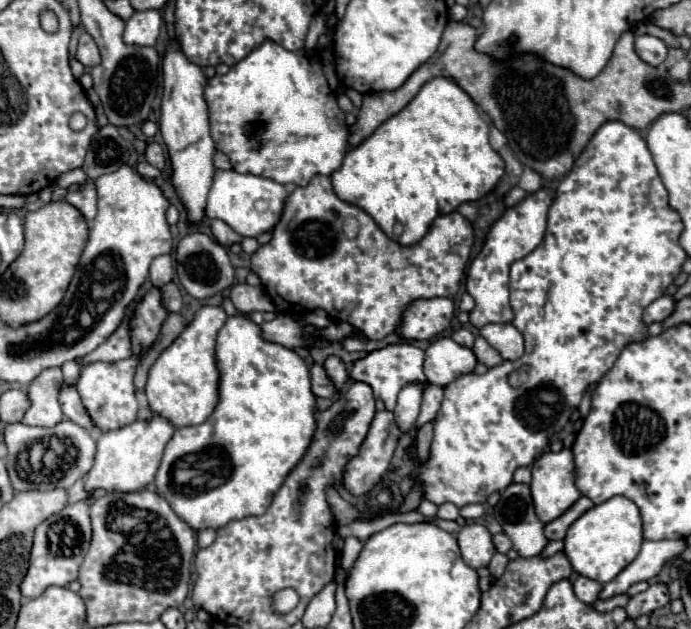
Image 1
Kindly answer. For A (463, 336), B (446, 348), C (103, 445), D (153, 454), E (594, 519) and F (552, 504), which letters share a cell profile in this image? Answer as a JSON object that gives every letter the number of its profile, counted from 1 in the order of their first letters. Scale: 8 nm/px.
{"A":1,"B":2,"C":3,"D":3,"E":4,"F":5}

